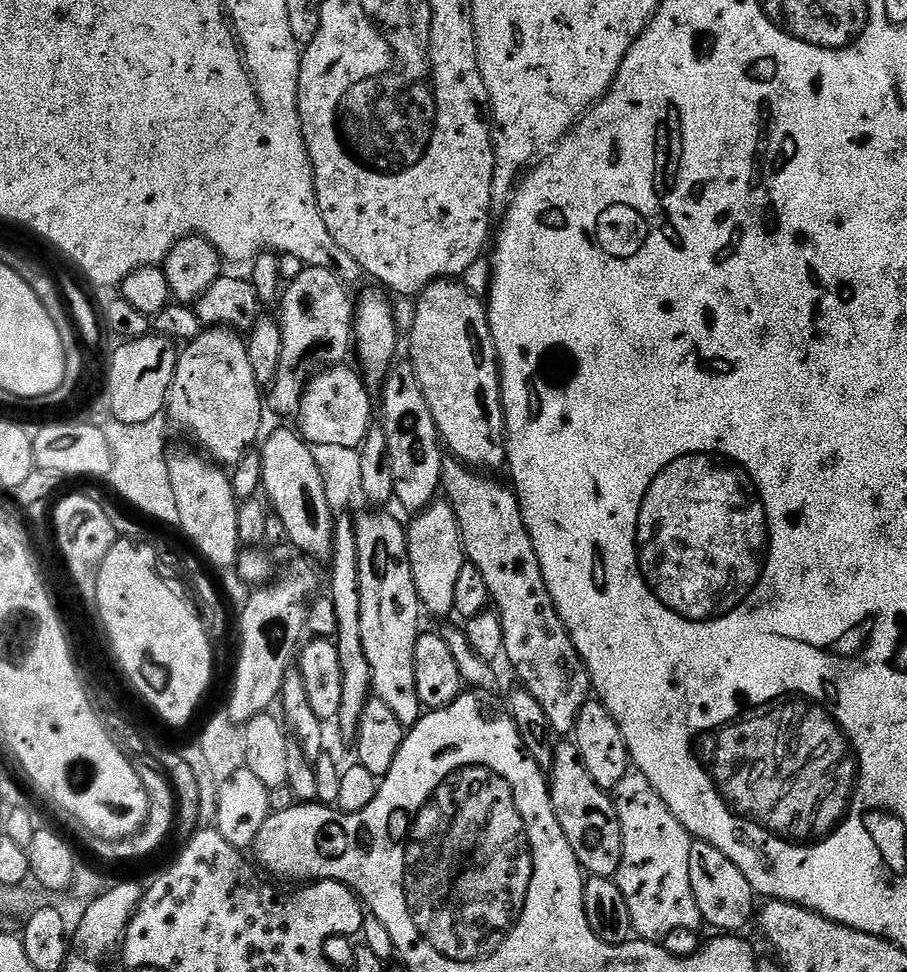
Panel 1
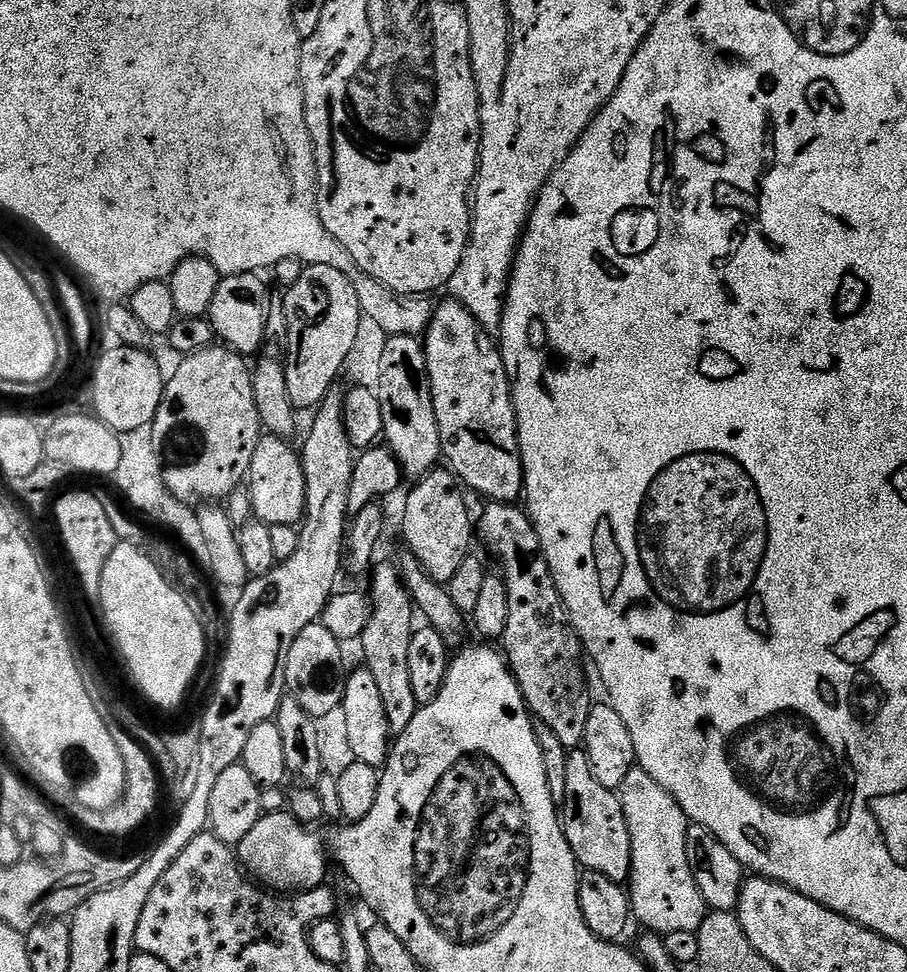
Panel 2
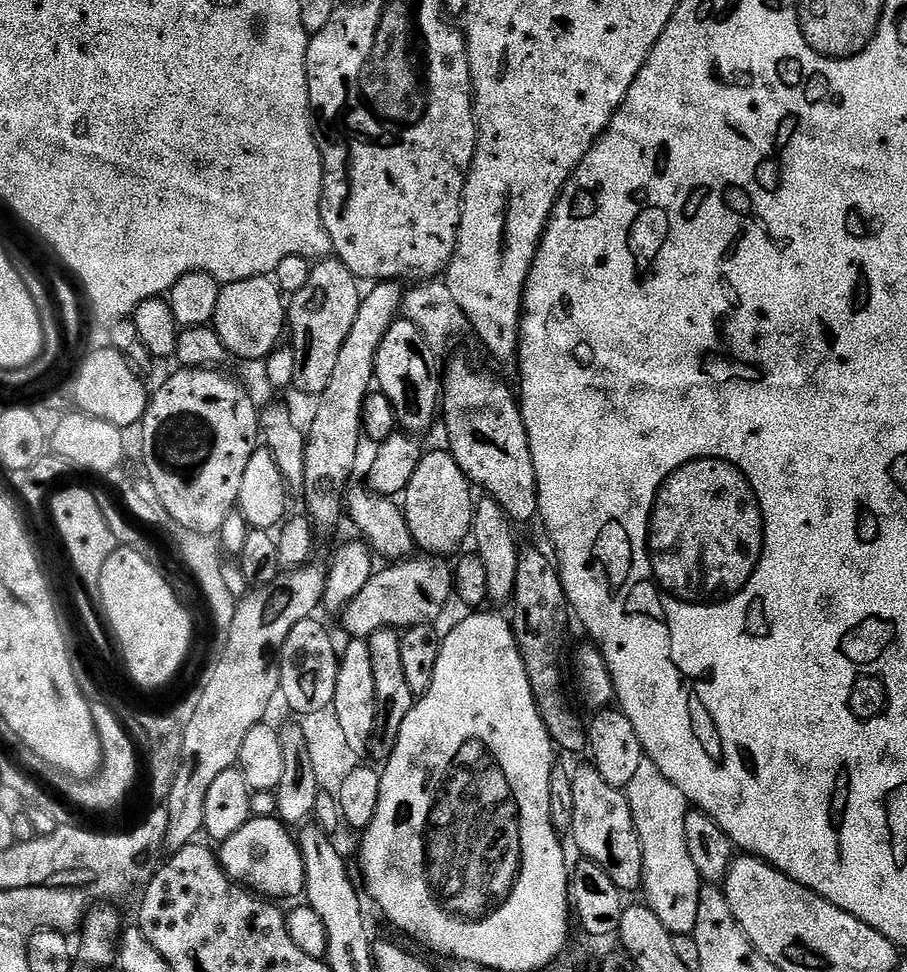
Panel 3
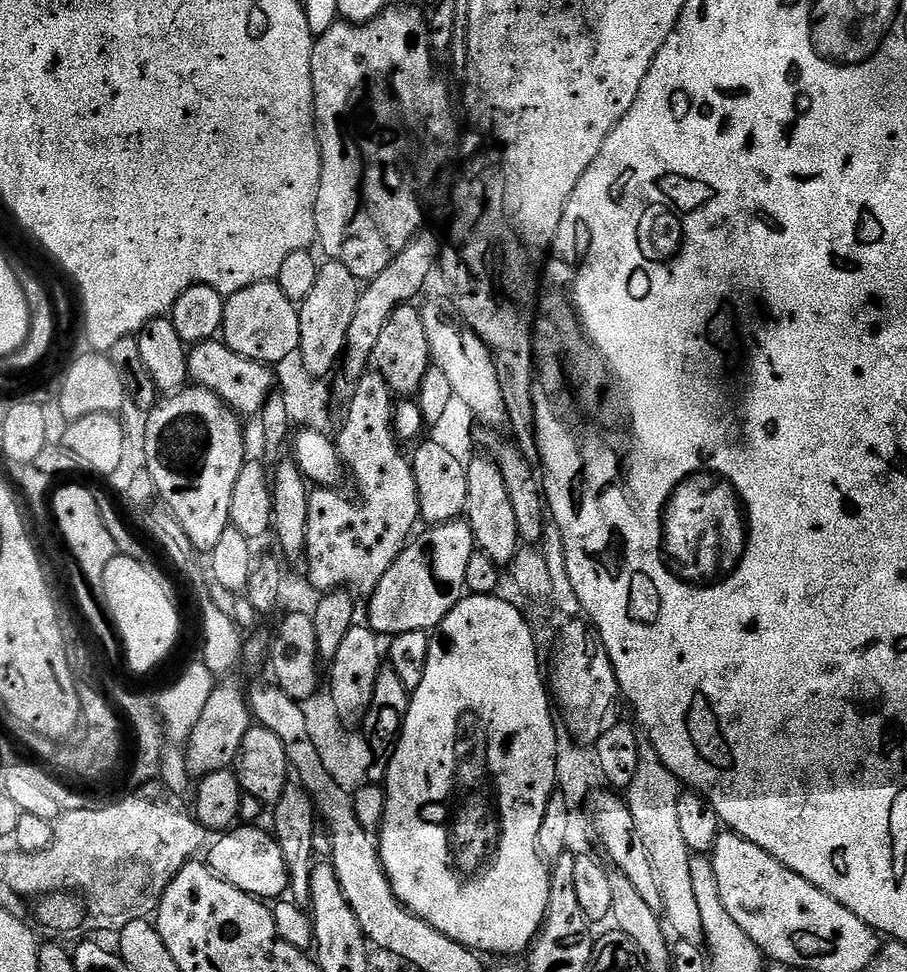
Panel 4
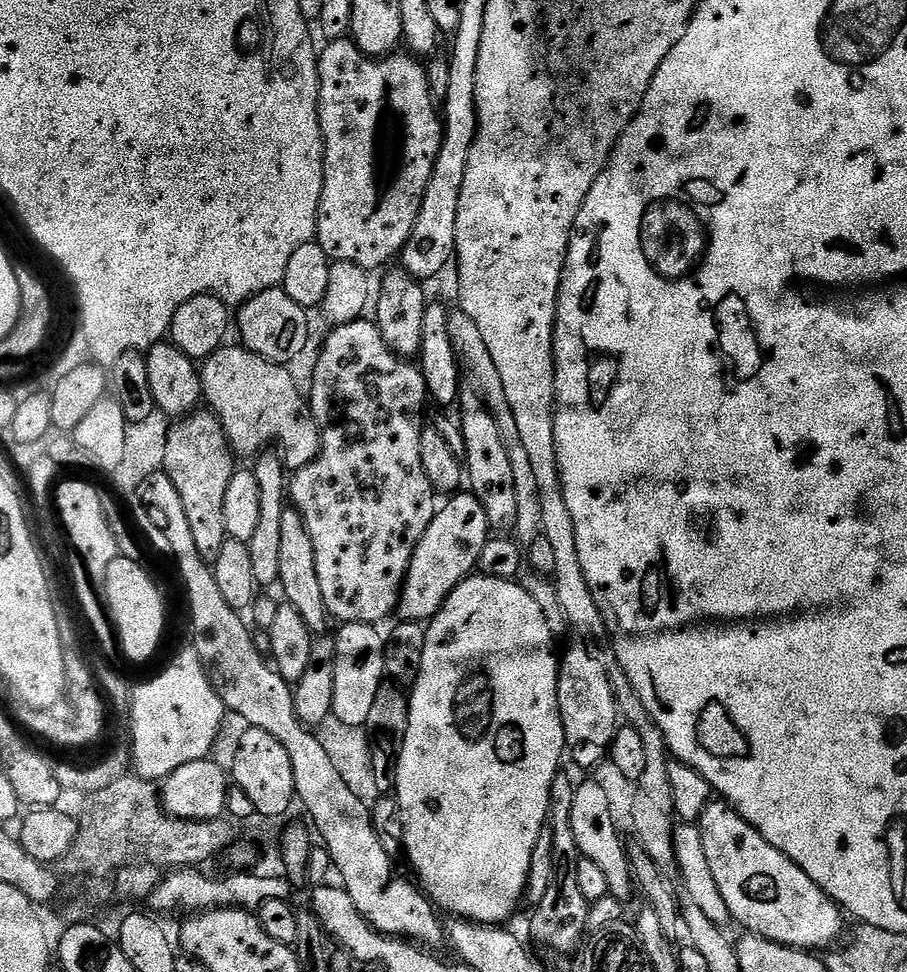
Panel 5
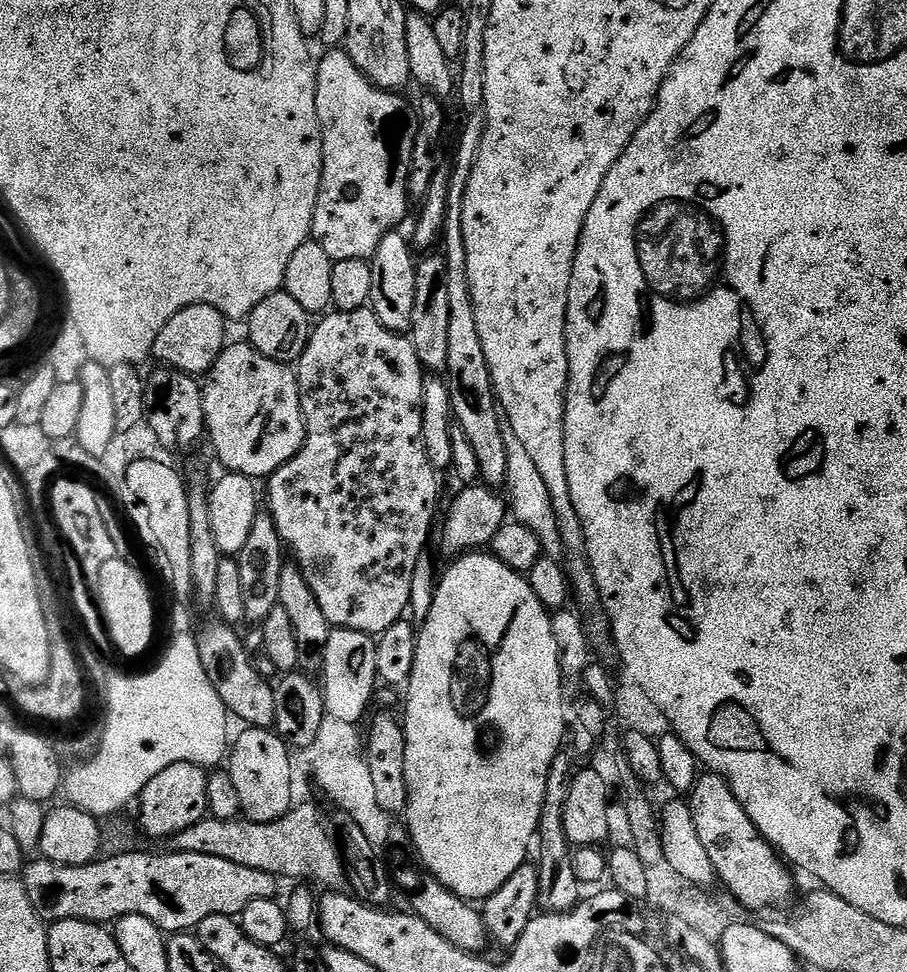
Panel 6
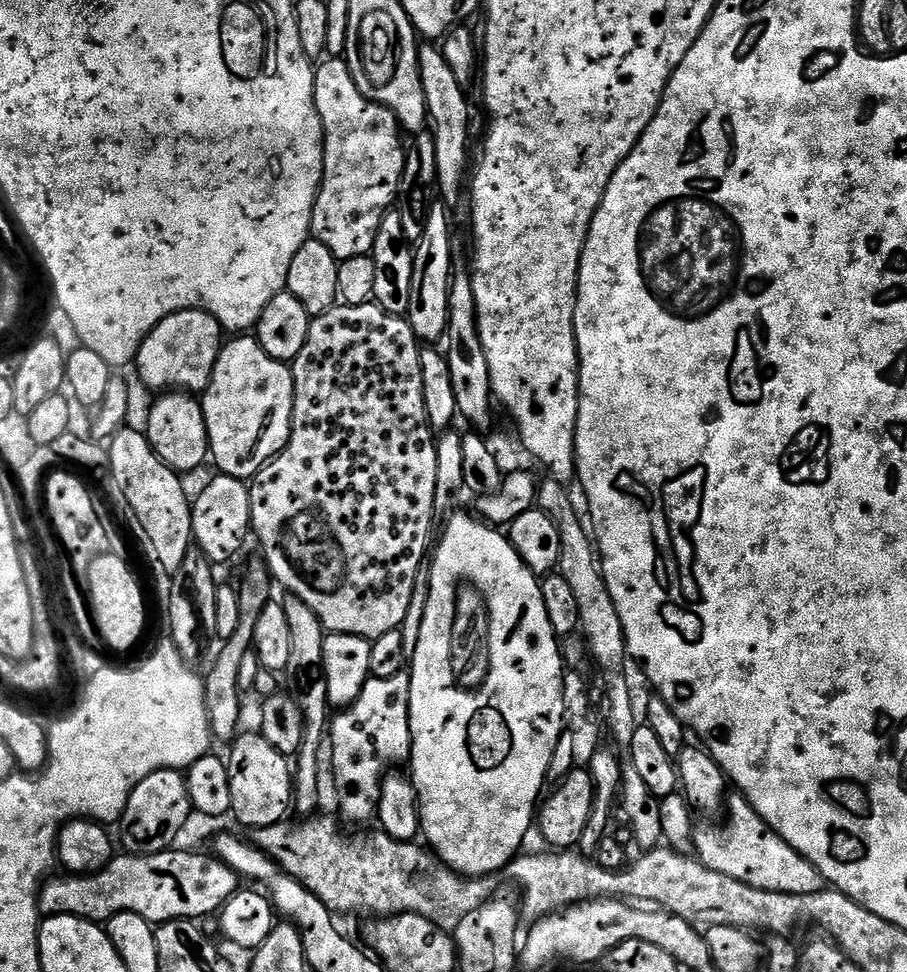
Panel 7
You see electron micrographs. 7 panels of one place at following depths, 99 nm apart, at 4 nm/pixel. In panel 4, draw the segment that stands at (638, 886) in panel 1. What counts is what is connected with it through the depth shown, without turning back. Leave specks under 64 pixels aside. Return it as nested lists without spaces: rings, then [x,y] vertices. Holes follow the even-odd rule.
[[[647,734],[638,735],[638,770],[634,773],[634,782],[630,782],[626,790],[630,814],[634,814],[634,827],[646,846],[647,857],[653,866],[654,881],[662,894],[662,916],[667,927],[671,931],[673,928],[679,939],[703,945],[702,918],[690,878],[690,862],[694,853],[686,846],[682,830],[678,826],[678,798],[681,791],[680,781],[668,769],[666,762],[658,758],[658,750],[654,750]]]

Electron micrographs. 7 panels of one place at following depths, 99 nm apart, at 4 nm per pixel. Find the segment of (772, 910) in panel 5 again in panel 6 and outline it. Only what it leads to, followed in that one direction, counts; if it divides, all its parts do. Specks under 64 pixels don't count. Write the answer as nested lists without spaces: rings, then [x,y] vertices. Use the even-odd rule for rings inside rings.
[[[705,771],[692,788],[690,805],[694,825],[698,829],[698,839],[710,853],[717,881],[724,883],[729,894],[752,912],[783,909],[784,903],[792,896],[793,873],[776,849],[760,835],[754,822],[750,822],[750,814],[742,810],[728,783],[717,772]]]

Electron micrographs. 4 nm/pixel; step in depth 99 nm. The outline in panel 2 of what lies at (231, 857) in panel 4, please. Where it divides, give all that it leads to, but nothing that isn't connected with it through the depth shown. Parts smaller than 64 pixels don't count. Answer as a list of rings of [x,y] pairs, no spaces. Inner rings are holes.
[[[288,810],[269,816],[261,815],[250,834],[235,845],[236,859],[245,873],[259,881],[265,889],[280,894],[309,892],[311,888],[321,887],[325,883],[324,874],[328,866],[324,844],[314,833],[296,821]]]

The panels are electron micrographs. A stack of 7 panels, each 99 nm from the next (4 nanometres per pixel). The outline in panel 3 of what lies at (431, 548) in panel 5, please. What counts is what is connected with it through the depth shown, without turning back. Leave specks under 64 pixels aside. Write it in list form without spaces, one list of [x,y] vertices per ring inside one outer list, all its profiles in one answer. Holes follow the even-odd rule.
[[[404,558],[391,566],[377,571],[366,582],[366,590],[346,606],[342,613],[344,628],[352,638],[367,638],[381,632],[383,628],[403,630],[416,628],[420,624],[431,625],[444,612],[444,607],[454,596],[452,568],[440,558]]]

